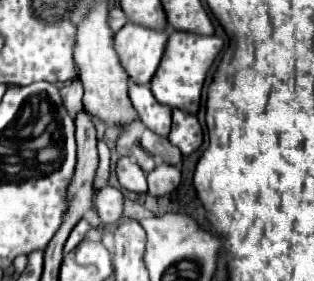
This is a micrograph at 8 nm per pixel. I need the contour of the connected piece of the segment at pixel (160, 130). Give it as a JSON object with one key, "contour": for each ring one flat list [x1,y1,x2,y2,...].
{"contour":[[131,84,129,86,129,98,133,108,139,114,139,120,155,134,159,136,167,136,171,130,171,108,163,106,155,100,155,96,151,94,149,86,139,86,139,84]]}

